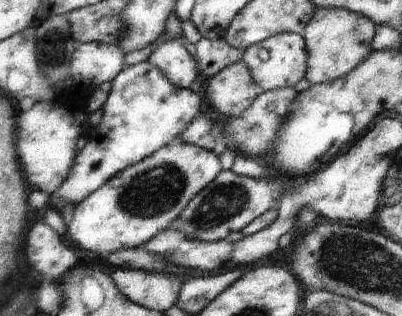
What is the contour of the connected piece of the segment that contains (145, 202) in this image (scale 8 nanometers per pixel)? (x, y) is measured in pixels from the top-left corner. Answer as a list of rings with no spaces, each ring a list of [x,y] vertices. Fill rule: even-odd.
[[[175,142],[116,173],[74,207],[67,234],[84,250],[113,253],[141,247],[168,229],[186,205],[223,171],[218,151]]]

